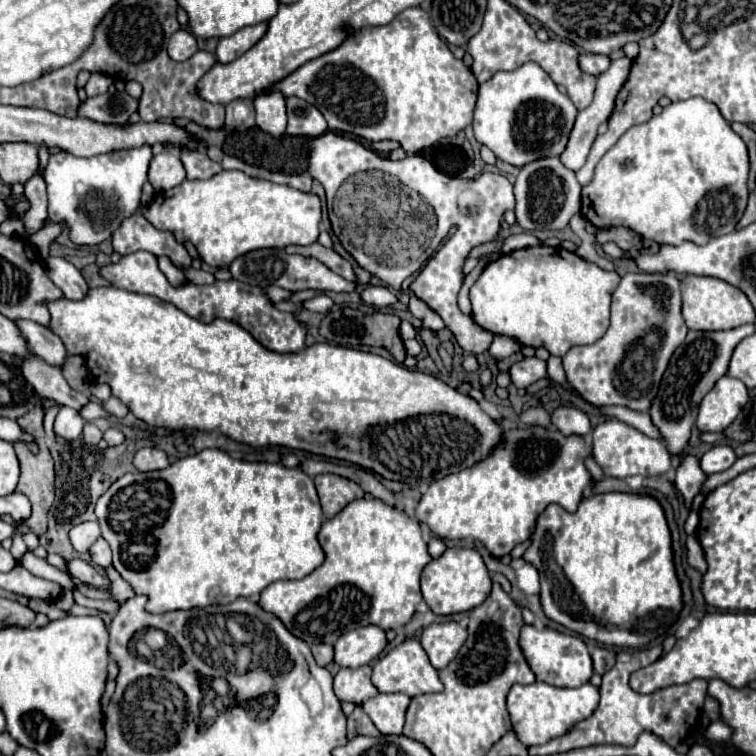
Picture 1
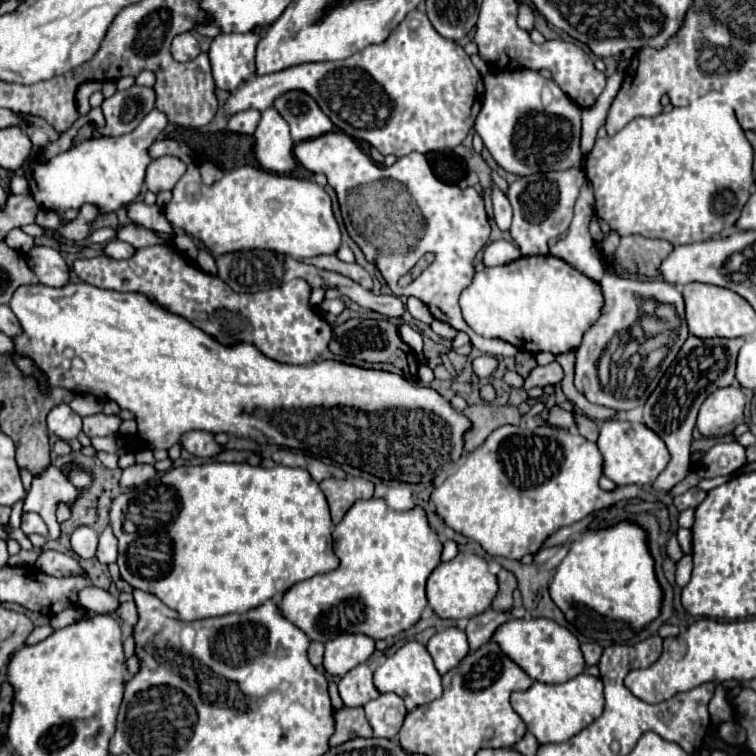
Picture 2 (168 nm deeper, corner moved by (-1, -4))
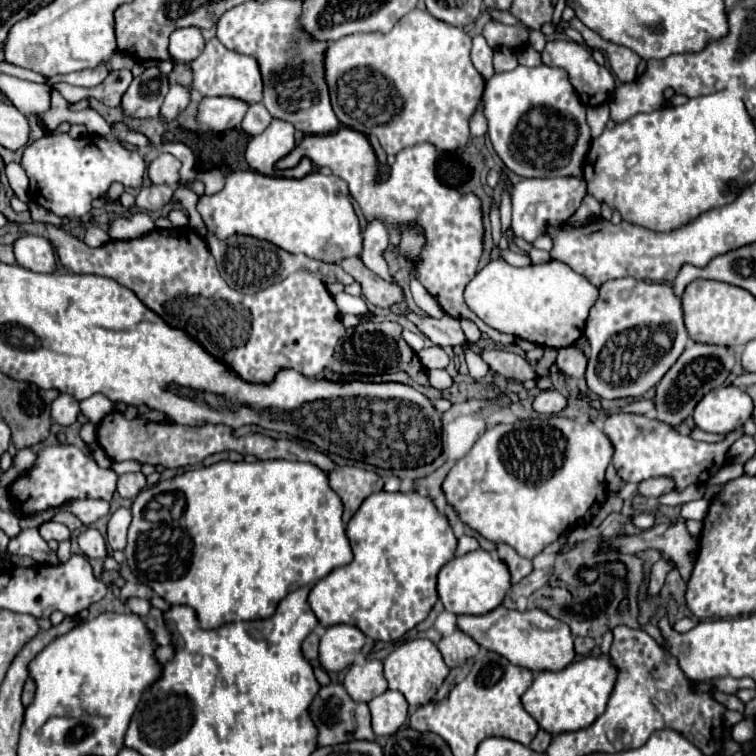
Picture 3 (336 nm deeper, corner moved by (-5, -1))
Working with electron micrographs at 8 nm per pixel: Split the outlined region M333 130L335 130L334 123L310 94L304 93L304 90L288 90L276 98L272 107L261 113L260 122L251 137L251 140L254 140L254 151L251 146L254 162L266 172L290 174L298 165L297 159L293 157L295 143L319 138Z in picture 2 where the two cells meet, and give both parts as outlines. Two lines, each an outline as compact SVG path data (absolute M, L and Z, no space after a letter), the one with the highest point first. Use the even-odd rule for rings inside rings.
M288 90L272 103L274 110L288 123L295 143L319 138L335 130L334 123L324 114L316 100L304 90Z
M274 108L262 111L251 140L254 140L254 151L251 146L254 162L264 171L290 174L297 168L297 159L293 157L295 142L288 123Z

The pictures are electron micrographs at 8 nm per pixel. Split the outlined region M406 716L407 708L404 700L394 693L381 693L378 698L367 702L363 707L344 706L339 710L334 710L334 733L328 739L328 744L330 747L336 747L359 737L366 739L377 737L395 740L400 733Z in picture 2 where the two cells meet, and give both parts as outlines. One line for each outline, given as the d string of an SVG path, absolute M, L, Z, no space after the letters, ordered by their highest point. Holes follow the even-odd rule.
M381 693L378 698L363 706L373 737L397 739L407 716L404 700L394 693Z
M344 706L334 710L334 733L328 739L330 747L340 746L354 738L373 737L373 730L365 716L363 707Z

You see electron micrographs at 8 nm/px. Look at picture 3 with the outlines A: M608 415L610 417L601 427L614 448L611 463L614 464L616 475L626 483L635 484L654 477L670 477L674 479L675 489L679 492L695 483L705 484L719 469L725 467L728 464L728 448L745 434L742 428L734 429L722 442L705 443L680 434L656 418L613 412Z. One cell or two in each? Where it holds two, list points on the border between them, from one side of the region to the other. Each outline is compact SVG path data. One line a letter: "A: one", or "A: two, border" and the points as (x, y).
A: one

